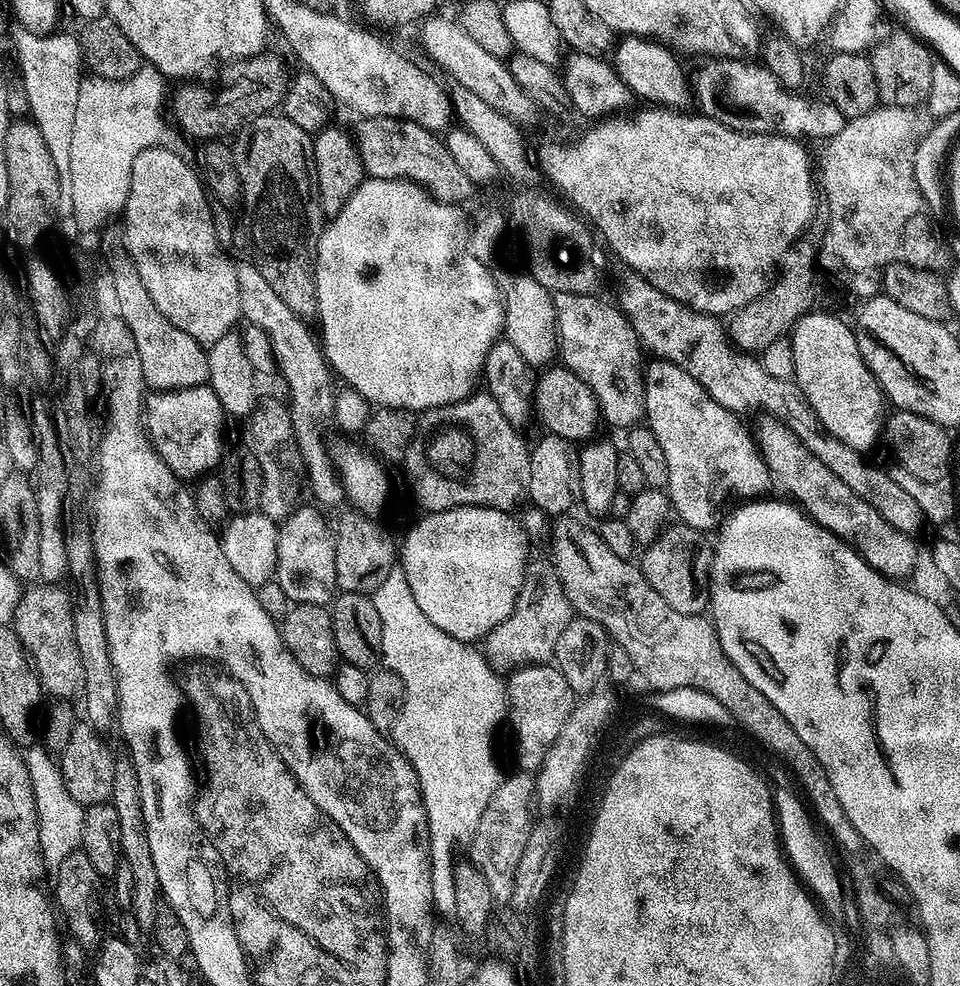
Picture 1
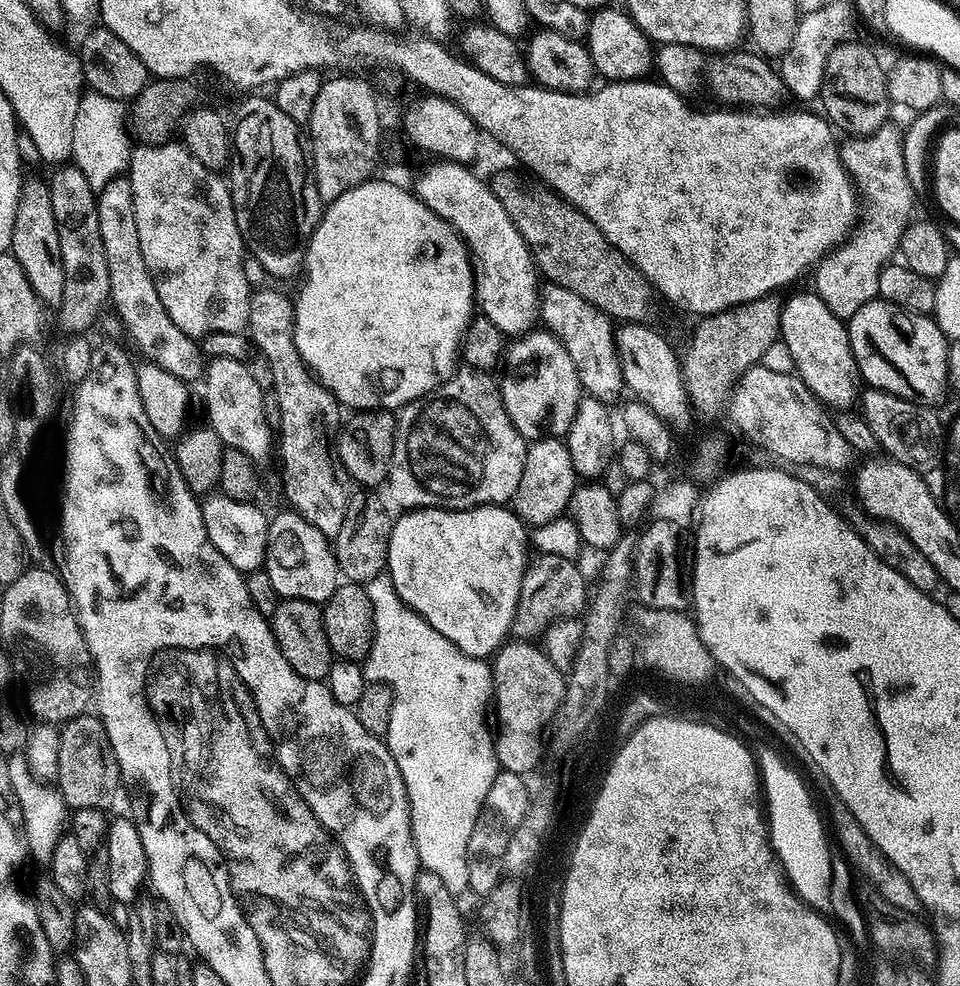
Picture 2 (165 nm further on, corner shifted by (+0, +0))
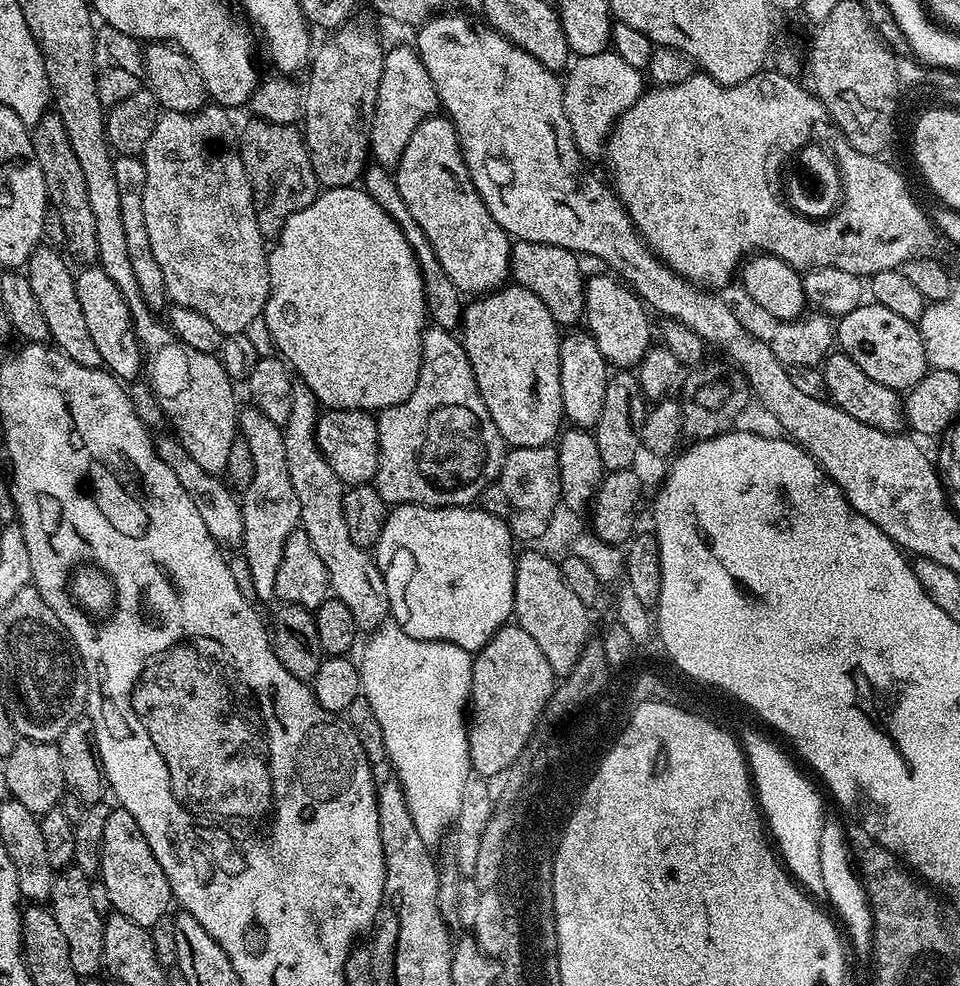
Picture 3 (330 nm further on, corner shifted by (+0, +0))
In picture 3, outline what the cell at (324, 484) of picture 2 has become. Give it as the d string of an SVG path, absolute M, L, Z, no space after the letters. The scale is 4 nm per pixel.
M303 382L293 383L290 418L282 429L285 438L286 465L293 482L300 507L299 527L310 538L310 546L322 558L322 566L328 571L328 587L335 599L346 602L350 614L354 614L357 629L375 630L389 619L388 595L384 585L381 565L372 564L369 549L359 548L350 538L350 530L344 517L346 485L330 470L330 462L322 454L316 441L316 422L322 408L315 394Z

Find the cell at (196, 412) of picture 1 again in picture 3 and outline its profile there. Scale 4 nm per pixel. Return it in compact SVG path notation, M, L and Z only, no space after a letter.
M99 266L81 268L84 269L75 273L78 303L82 305L82 314L86 317L86 326L90 330L94 347L98 349L101 365L117 378L139 377L142 372L142 353L128 303L126 298L122 298L122 290L114 286L110 274L106 274L106 270Z

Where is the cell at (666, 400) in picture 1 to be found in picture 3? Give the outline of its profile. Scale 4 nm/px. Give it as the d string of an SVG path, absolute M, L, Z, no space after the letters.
M607 275L587 277L584 289L584 320L587 331L591 332L598 350L602 350L609 365L628 370L639 365L640 359L647 354L653 343L654 328L648 325L650 312L644 301L615 275Z

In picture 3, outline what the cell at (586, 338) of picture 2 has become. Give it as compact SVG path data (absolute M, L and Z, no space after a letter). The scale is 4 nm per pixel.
M516 240L512 244L512 253L508 255L510 276L526 290L538 294L546 302L546 310L556 319L557 325L576 326L584 320L585 273L580 273L581 257L562 246L550 246L542 242Z

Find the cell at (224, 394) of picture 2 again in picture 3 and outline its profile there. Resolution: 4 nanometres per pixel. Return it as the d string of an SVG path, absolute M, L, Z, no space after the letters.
M254 406L248 408L239 413L238 430L250 446L254 459L254 478L250 486L244 489L240 500L243 514L240 548L250 565L256 600L262 603L275 599L277 570L281 565L282 550L286 537L299 525L300 507L286 465L285 438L281 425L270 421L270 418Z

